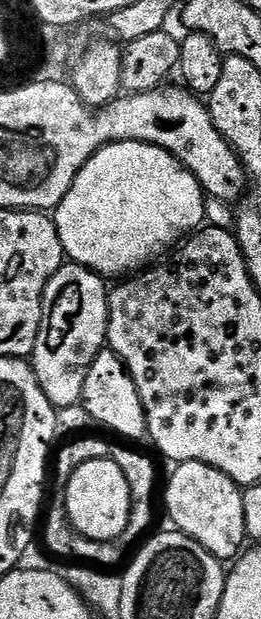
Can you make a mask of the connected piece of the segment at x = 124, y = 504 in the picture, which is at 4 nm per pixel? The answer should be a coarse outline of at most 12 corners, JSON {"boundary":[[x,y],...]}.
{"boundary":[[111,460],[65,481],[71,528],[114,540],[130,521],[130,487]]}

